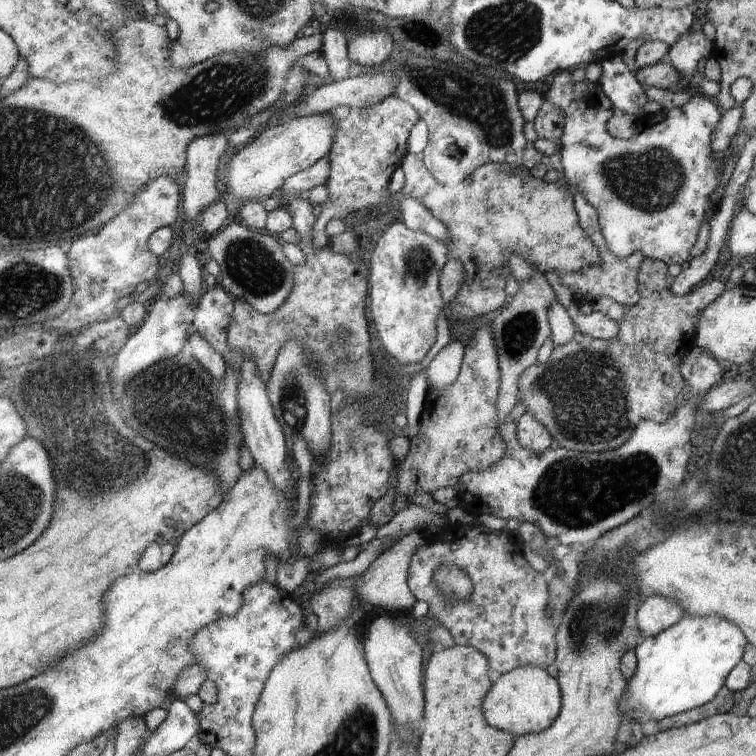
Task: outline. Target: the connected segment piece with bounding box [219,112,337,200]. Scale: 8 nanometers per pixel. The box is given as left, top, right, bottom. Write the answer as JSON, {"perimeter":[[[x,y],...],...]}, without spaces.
{"perimeter":[[[328,112],[304,115],[268,127],[243,150],[233,155],[227,170],[219,176],[221,192],[229,190],[238,200],[258,200],[264,196],[279,195],[288,178],[310,168],[322,157],[329,156],[336,131],[336,121]]]}

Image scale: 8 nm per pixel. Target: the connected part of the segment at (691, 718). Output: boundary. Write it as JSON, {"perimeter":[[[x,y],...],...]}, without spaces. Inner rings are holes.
{"perimeter":[[[724,685],[710,702],[688,712],[672,715],[671,717],[656,721],[657,729],[659,731],[667,731],[672,728],[697,723],[718,713],[732,712],[733,695],[734,693]]]}

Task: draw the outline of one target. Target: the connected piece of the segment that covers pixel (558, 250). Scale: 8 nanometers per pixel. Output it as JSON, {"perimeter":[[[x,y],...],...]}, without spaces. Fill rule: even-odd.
{"perimeter":[[[407,153],[404,156],[401,167],[405,174],[402,194],[404,197],[418,200],[434,218],[447,226],[449,237],[444,244],[448,247],[449,259],[458,260],[464,270],[462,286],[456,298],[445,310],[450,324],[450,334],[452,333],[451,341],[458,340],[464,344],[464,340],[470,339],[473,332],[470,322],[474,318],[500,310],[506,304],[508,295],[504,289],[508,277],[511,276],[508,259],[512,254],[518,254],[534,269],[544,274],[548,271],[559,275],[577,273],[582,269],[601,264],[599,250],[587,235],[584,222],[578,218],[573,196],[568,190],[570,184],[562,178],[556,183],[548,183],[543,179],[532,177],[529,171],[522,167],[510,168],[505,164],[486,163],[457,185],[447,186],[440,184],[424,166],[422,159],[416,157],[414,153]]]}

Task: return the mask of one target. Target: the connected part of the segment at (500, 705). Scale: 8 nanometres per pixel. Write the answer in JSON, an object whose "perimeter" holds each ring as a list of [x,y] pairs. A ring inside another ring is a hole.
{"perimeter":[[[528,665],[494,677],[488,694],[483,698],[483,713],[494,728],[512,733],[515,738],[537,735],[550,728],[559,715],[561,690],[556,678],[542,667]]]}

